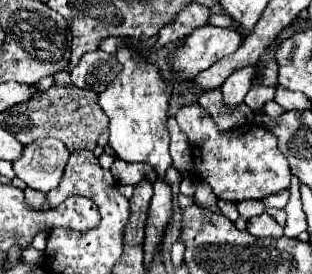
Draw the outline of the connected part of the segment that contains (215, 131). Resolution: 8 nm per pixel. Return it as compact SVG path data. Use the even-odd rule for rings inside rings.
M200 103L180 107L176 121L188 137L196 179L208 183L218 199L240 203L246 199L264 199L270 193L290 187L288 159L278 149L278 139L268 129L250 123L250 127L220 131Z

